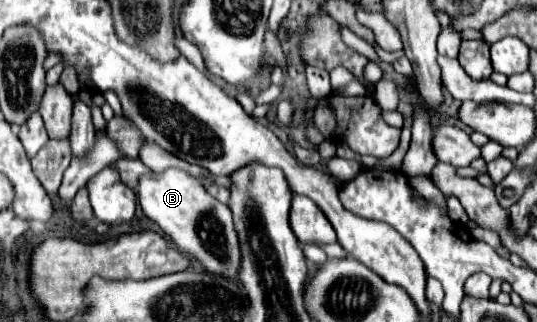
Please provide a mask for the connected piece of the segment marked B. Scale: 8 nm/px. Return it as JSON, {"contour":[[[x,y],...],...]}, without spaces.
{"contour":[[[171,167],[165,173],[151,173],[141,177],[137,197],[143,213],[153,223],[157,223],[165,235],[171,237],[181,253],[189,255],[189,259],[199,261],[201,267],[209,273],[225,275],[227,279],[239,281],[241,247],[231,209],[209,195],[199,181],[191,179],[191,175],[187,175],[185,171]]]}

